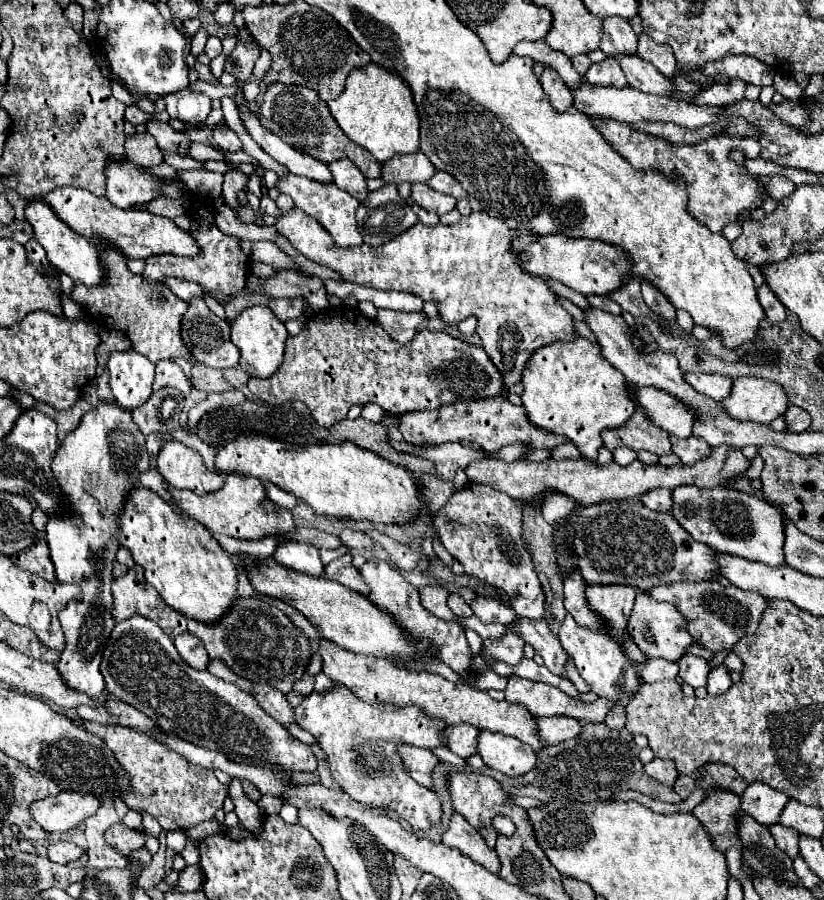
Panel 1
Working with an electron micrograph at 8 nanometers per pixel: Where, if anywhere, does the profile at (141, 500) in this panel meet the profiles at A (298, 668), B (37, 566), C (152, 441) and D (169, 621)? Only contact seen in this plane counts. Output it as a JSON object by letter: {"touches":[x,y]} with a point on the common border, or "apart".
{"A":{"touches":[218,621]},"B":"apart","C":"apart","D":{"touches":[159,594]}}

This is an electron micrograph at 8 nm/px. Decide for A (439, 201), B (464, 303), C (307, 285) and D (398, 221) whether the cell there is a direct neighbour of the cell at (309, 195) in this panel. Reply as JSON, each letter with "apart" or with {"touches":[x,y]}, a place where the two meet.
{"A":"apart","B":{"touches":[326,229]},"C":"apart","D":{"touches":[356,224]}}

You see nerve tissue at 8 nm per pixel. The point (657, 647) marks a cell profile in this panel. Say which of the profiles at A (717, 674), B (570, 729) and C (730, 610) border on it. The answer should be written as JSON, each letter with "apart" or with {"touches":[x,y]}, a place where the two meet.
{"A":"apart","B":"apart","C":{"touches":[678,612]}}

